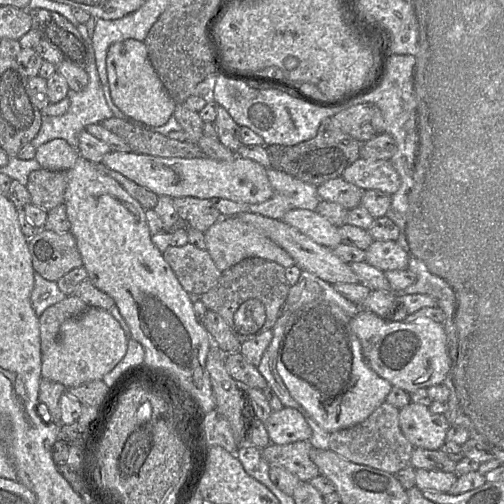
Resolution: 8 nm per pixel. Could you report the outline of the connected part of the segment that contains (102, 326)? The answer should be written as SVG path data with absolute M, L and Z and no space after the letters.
M89 307L80 316L64 321L58 335L42 353L41 377L50 381L58 382L66 388L77 387L83 383L102 379L124 357L128 346L128 338L119 322L105 309Z

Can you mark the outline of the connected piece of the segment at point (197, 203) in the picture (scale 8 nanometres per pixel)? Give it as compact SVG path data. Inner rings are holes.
M196 197L173 198L175 208L186 227L205 232L222 218L210 199Z

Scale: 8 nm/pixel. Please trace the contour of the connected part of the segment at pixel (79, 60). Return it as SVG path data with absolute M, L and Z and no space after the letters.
M27 9L32 28L42 32L64 54L65 60L85 68L90 54L87 41L63 15L46 9Z

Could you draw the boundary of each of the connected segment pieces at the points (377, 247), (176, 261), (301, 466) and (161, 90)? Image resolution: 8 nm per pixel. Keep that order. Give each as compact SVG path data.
M374 240L365 251L366 262L382 271L408 268L409 253L394 240Z
M187 243L179 247L170 245L162 254L184 290L190 294L200 296L206 293L216 285L220 278L221 271L216 267L207 249L199 249Z
M296 441L285 445L270 443L263 448L262 456L270 466L282 466L302 482L320 475L316 464L310 459L312 445L309 441Z
M126 39L113 43L108 48L106 66L111 98L124 114L151 127L168 122L176 103L154 70L144 42Z

